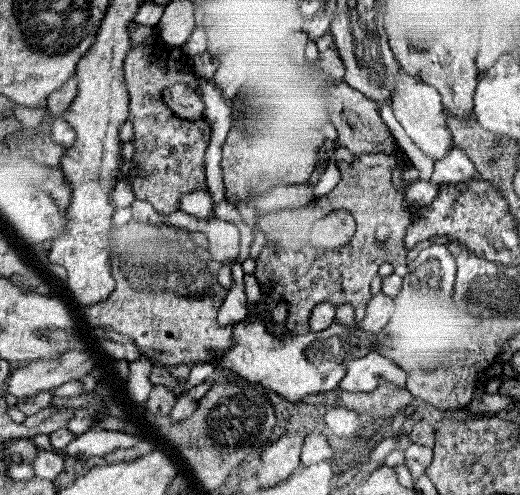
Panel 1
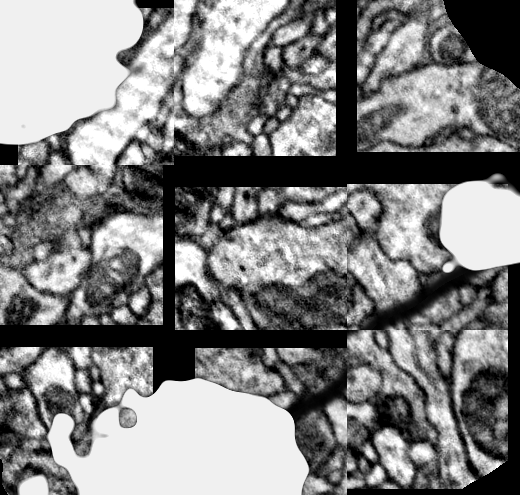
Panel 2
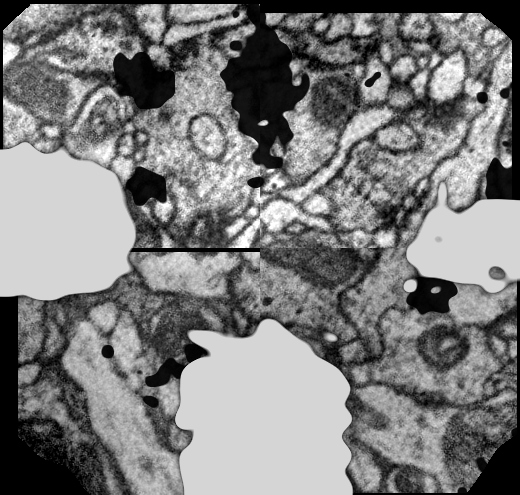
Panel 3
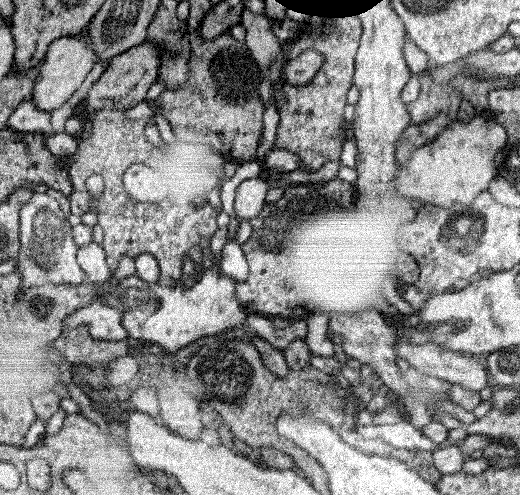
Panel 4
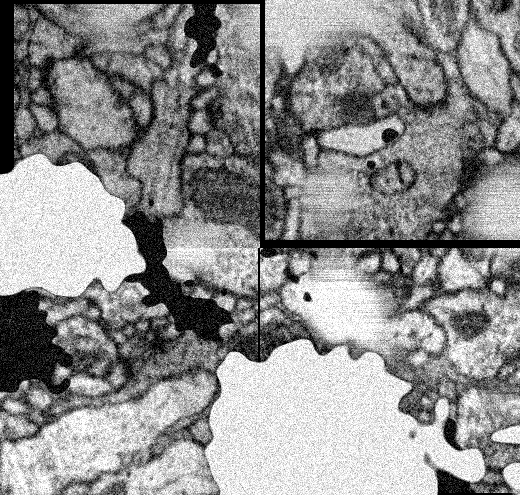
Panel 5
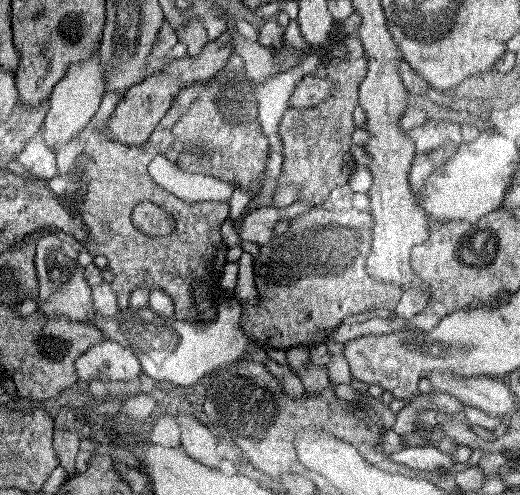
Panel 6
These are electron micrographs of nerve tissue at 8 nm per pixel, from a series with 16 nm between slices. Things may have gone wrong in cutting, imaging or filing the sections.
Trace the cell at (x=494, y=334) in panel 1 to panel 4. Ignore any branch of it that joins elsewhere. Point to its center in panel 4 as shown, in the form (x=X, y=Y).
(x=24, y=320)

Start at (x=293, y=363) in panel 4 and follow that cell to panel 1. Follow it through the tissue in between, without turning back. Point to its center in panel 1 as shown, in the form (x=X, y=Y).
(x=162, y=400)

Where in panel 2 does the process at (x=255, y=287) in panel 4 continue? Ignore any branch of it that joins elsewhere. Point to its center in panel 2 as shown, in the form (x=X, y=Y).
(x=305, y=284)

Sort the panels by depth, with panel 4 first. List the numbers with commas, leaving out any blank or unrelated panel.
4, 1, 3, 6, 5, 2

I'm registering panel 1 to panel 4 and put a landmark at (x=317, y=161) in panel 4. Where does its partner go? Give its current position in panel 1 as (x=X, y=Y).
(x=158, y=202)

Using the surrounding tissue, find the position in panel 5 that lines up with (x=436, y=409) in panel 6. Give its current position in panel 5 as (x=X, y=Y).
(x=78, y=335)

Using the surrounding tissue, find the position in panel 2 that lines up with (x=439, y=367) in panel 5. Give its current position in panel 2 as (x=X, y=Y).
(x=19, y=257)

